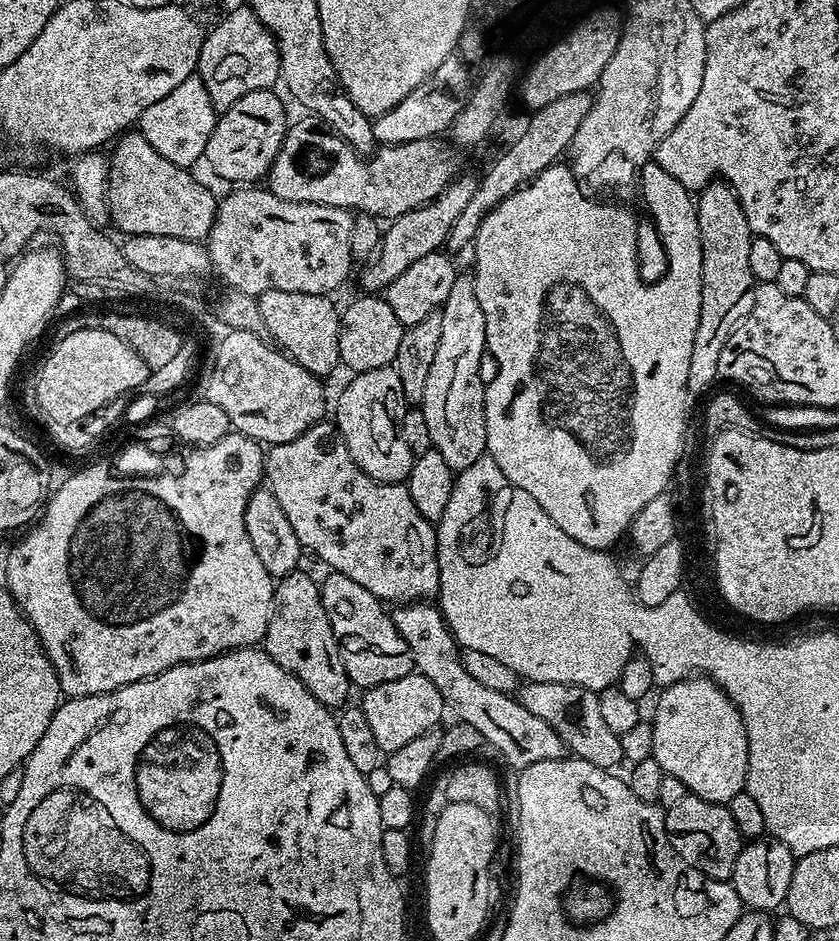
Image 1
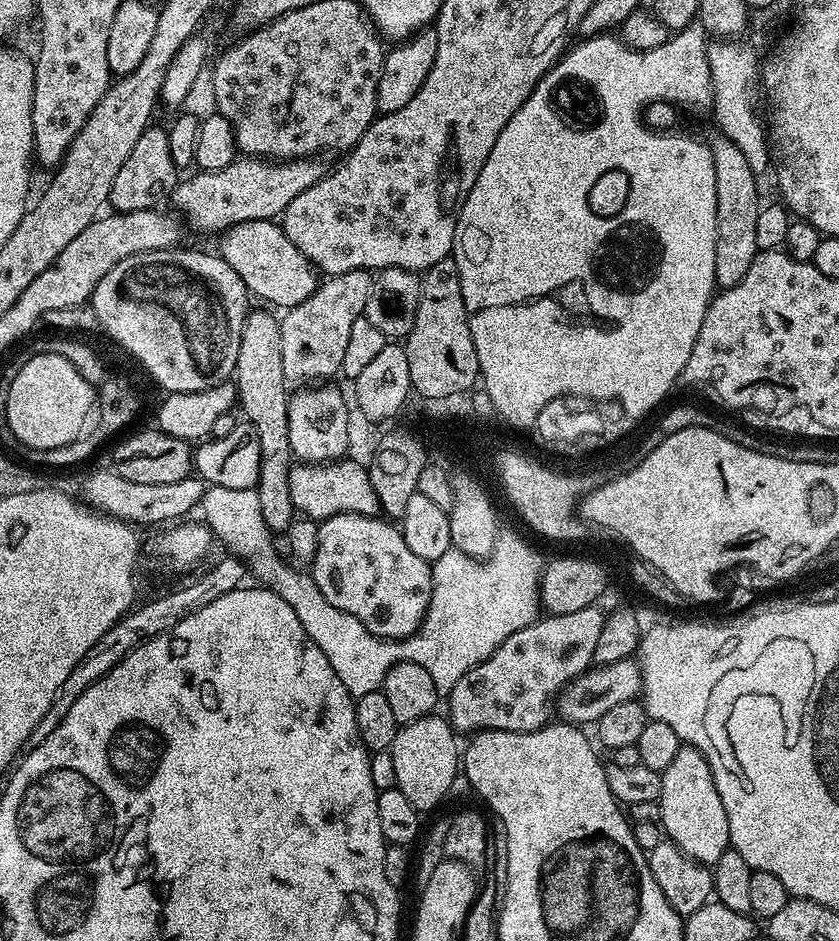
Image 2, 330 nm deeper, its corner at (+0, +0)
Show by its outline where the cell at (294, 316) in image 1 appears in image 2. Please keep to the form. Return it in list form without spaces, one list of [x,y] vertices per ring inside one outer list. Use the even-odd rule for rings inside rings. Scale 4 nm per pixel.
[[[308,386],[305,392],[293,391],[288,398],[288,437],[290,450],[297,461],[305,464],[327,464],[345,459],[347,450],[347,418],[349,401],[339,387]]]

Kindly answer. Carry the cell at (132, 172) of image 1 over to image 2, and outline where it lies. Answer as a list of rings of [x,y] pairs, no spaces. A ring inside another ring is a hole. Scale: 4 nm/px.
[[[276,220],[234,224],[219,240],[218,254],[227,262],[230,270],[234,270],[238,278],[242,278],[242,282],[255,299],[257,296],[258,299],[273,304],[268,305],[273,309],[287,310],[296,307],[317,290],[317,269],[306,258],[306,254],[302,254],[302,250],[298,250],[298,246],[290,242],[290,238]]]

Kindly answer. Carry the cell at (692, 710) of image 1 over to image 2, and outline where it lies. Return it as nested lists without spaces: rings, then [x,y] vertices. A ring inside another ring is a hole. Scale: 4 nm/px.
[[[681,746],[678,754],[670,761],[670,766],[660,773],[662,790],[659,804],[661,820],[659,825],[663,835],[700,864],[715,866],[718,858],[730,847],[726,806],[718,798],[714,786],[714,774],[703,752],[691,746]]]

